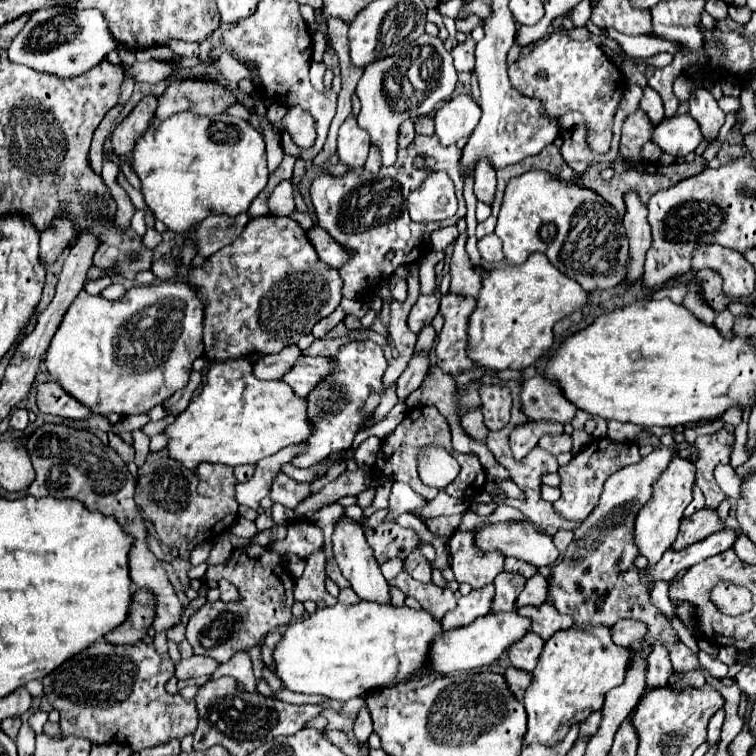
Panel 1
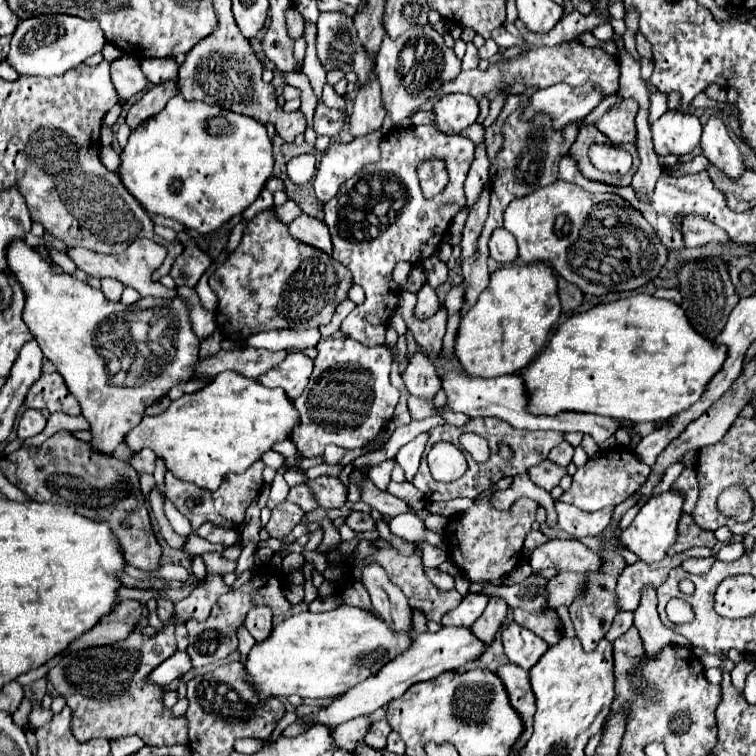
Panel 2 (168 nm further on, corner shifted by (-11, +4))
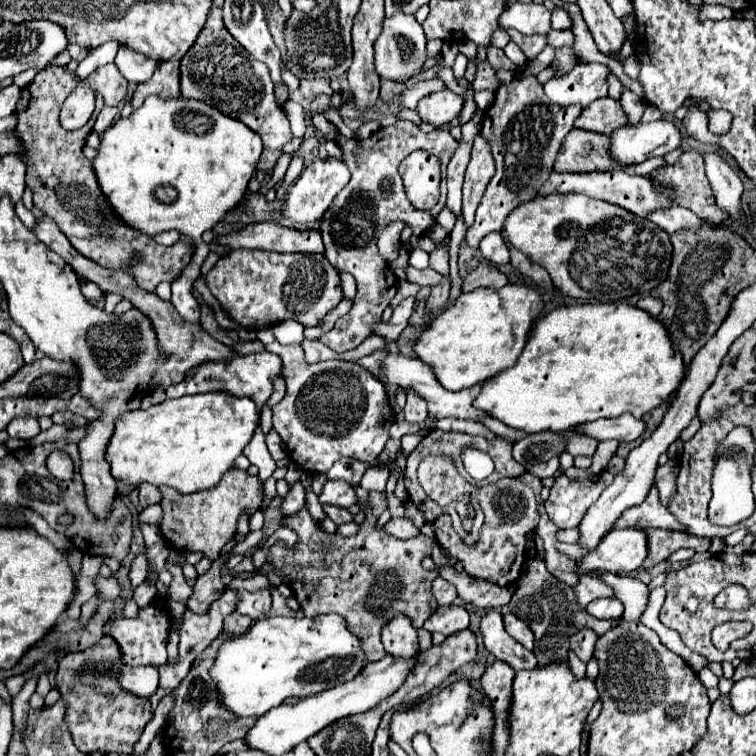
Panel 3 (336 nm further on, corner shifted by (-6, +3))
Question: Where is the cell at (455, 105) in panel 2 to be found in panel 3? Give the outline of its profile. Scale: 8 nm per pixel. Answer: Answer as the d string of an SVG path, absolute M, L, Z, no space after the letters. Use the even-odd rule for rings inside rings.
M445 89L423 97L419 101L417 113L425 123L431 123L435 127L447 127L451 121L455 121L461 115L463 107L465 107L465 99Z

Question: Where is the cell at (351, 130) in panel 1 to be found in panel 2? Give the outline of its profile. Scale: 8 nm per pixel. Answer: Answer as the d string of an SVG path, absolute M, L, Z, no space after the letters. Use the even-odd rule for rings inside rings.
M374 70L370 72L370 78L366 84L360 84L354 98L354 108L350 116L350 132L352 136L364 136L368 132L380 130L382 120L386 116L380 84L376 80Z

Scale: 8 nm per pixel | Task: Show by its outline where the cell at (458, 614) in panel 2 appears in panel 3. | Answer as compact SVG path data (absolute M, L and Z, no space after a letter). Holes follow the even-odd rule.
M449 605L449 607L439 607L423 625L429 633L441 631L443 635L453 635L455 631L467 629L469 627L469 613L465 607Z

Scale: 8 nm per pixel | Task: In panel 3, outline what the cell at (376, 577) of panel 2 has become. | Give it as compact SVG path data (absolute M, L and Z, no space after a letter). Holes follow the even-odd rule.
M395 615L383 625L381 641L385 645L385 651L395 657L413 657L415 653L419 653L417 631L403 615Z

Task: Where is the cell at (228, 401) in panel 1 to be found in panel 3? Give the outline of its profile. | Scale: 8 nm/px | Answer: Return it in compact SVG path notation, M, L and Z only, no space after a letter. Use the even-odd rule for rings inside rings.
M209 391L197 395L185 395L177 399L165 399L149 409L137 409L121 415L115 421L115 433L107 447L107 461L111 465L111 475L127 485L139 485L143 481L159 485L169 485L181 493L197 493L215 487L223 475L233 469L235 459L243 453L251 441L255 429L259 427L261 411L249 397L231 397L227 391Z

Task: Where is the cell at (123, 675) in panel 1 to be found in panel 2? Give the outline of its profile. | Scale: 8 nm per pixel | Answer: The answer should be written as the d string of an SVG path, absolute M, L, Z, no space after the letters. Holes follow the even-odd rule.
M170 618L164 624L164 630L152 638L132 632L126 640L108 646L70 652L62 656L54 668L50 668L48 680L54 684L58 694L66 694L66 704L72 708L70 730L78 742L94 738L114 740L136 734L148 746L186 744L188 734L184 728L184 716L174 718L172 712L162 706L164 690L148 684L148 672L176 652L174 626L176 620Z

